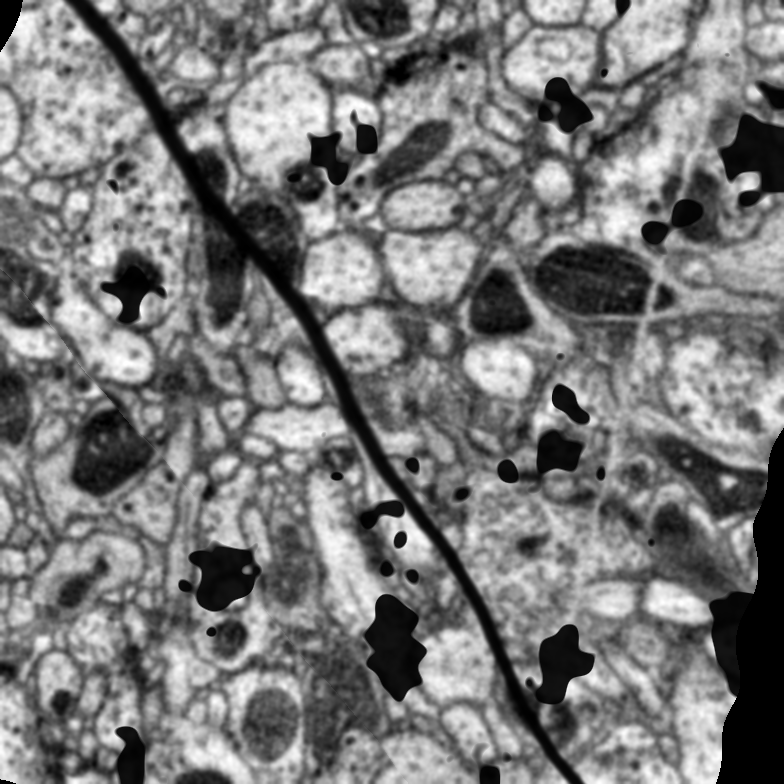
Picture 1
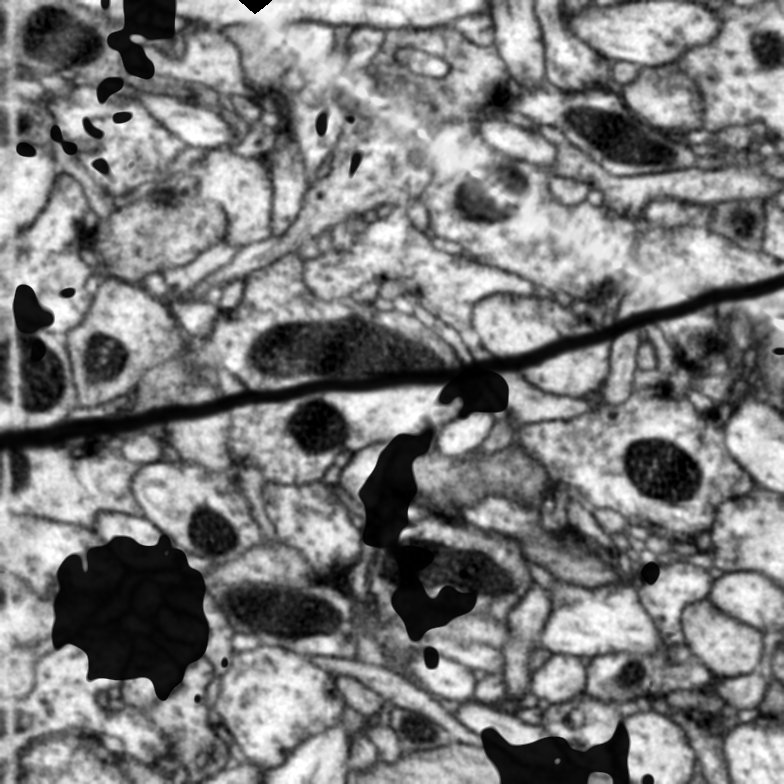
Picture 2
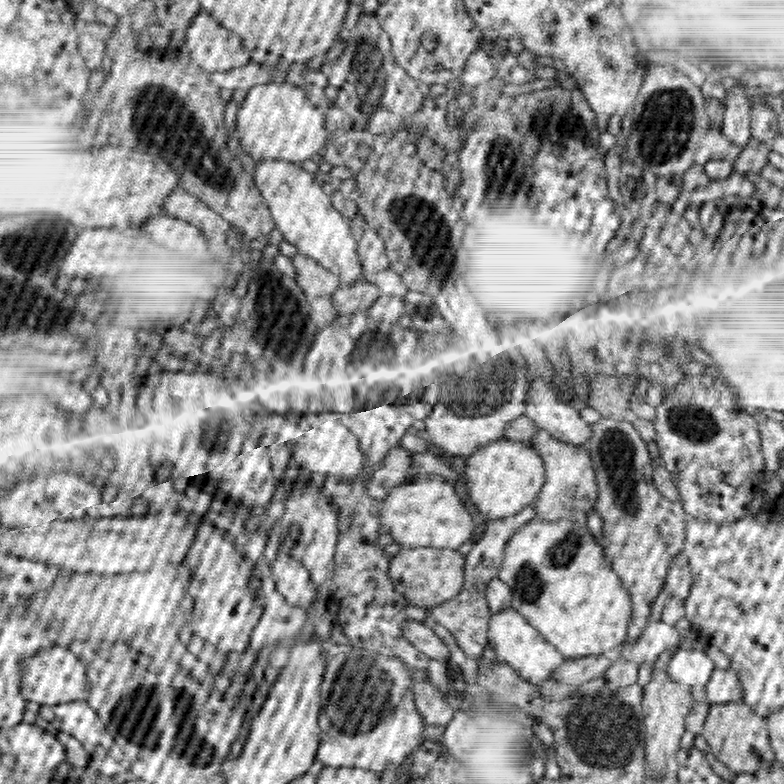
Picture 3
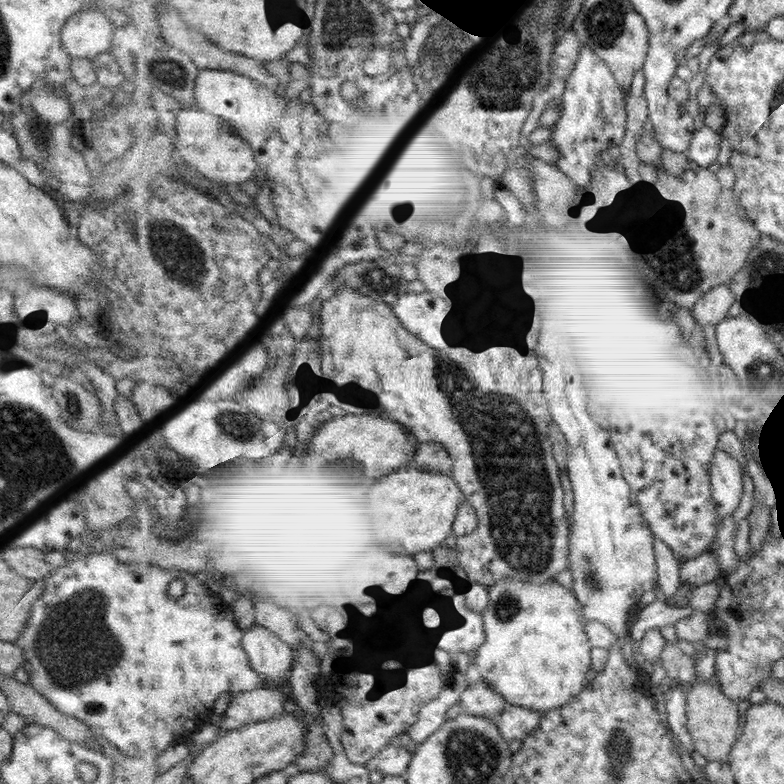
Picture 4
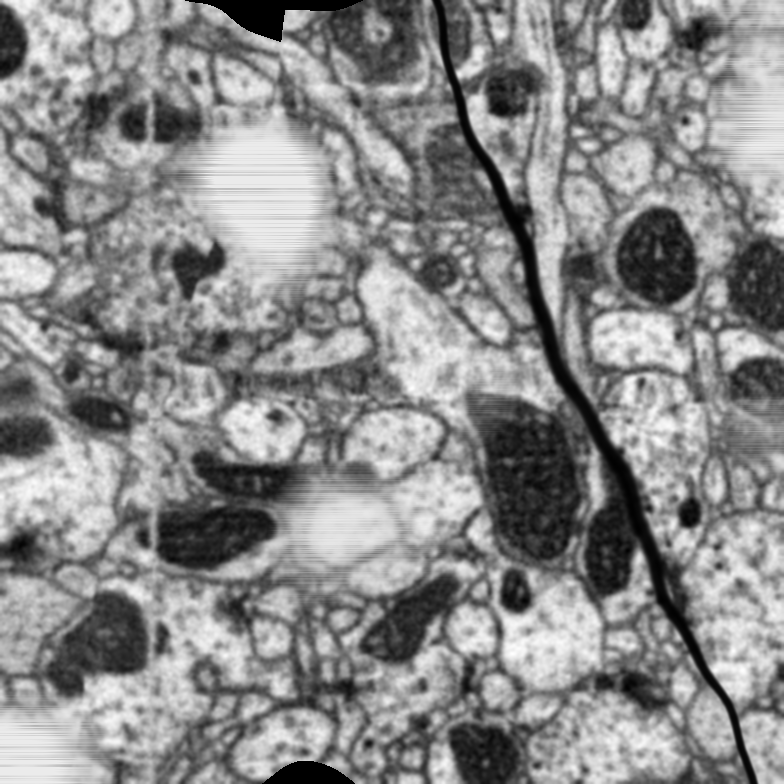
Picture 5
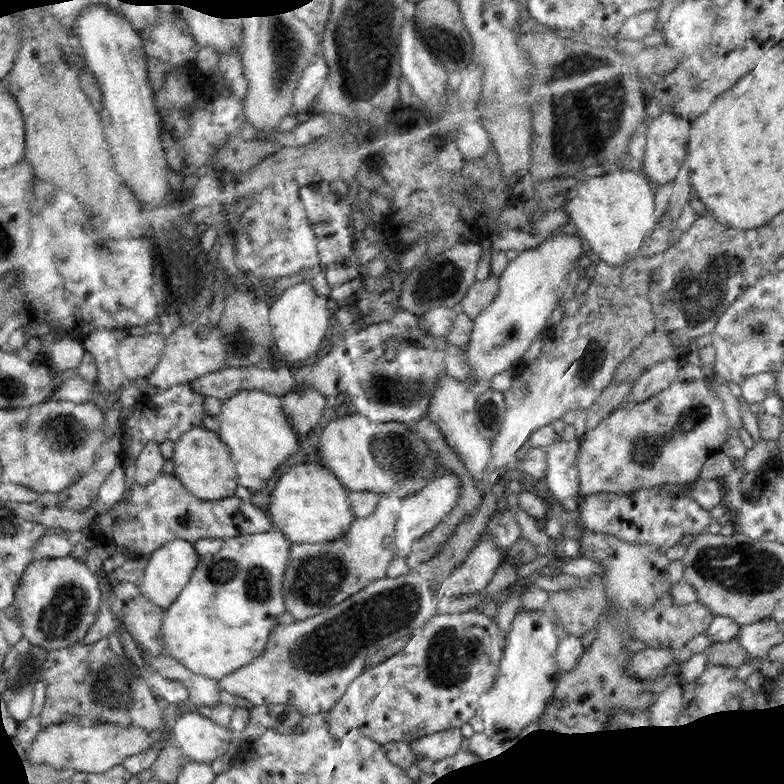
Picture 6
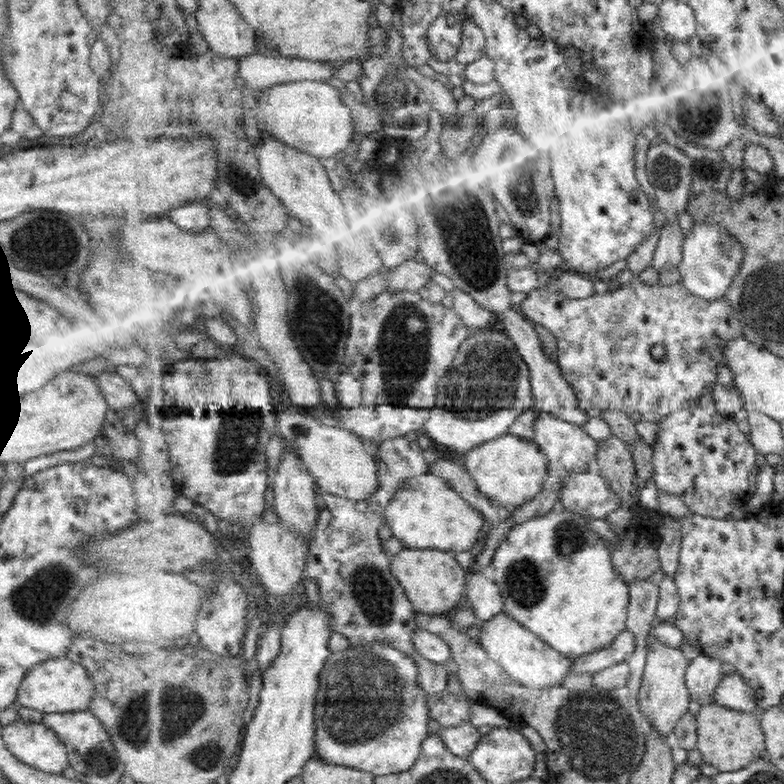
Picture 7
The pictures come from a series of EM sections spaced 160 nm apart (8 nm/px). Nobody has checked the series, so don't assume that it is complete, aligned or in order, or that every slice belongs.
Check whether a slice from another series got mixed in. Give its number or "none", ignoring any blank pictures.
2

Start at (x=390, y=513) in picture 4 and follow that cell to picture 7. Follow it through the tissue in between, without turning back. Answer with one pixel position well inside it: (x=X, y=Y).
(x=511, y=470)

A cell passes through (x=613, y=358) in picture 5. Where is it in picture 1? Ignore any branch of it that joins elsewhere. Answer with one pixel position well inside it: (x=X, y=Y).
(x=109, y=351)

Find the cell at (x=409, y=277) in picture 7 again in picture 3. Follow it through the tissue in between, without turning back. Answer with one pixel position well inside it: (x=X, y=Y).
(x=357, y=298)

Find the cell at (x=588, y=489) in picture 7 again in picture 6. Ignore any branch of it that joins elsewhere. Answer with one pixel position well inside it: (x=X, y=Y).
(x=317, y=580)

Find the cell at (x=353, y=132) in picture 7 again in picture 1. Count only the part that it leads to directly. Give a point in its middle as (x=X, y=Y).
(x=457, y=661)

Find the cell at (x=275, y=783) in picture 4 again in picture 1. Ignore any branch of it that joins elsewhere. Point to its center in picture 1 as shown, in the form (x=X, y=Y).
(x=600, y=8)

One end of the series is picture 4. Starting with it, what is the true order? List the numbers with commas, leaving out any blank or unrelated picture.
4, 5, 1, 6, 3, 7

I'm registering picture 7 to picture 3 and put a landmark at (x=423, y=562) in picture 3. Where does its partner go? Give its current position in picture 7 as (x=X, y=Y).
(x=412, y=567)

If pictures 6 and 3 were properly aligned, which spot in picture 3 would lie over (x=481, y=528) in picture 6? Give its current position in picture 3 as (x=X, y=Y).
(x=576, y=348)

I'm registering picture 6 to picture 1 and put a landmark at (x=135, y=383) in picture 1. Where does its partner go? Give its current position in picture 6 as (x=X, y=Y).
(x=542, y=597)

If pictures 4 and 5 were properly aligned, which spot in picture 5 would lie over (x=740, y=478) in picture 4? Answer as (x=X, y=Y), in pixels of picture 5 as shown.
(x=719, y=487)

